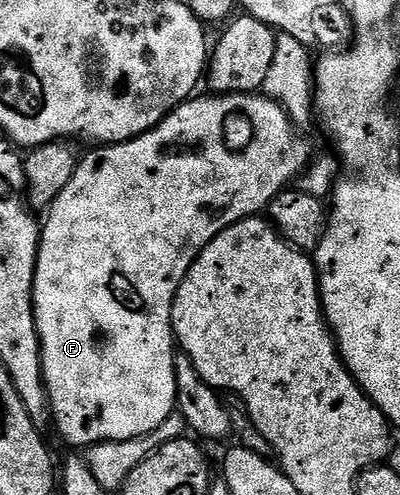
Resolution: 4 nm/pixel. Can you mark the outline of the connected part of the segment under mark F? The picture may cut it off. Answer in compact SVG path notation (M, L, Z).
M231 92L229 94L195 95L180 107L169 112L151 132L125 140L123 144L107 144L91 147L87 156L79 159L72 174L72 182L60 190L60 194L45 213L46 224L41 225L38 241L38 261L34 275L34 317L38 337L42 339L42 359L46 373L46 394L50 398L50 412L58 432L74 447L74 450L89 449L92 444L101 444L103 440L131 440L144 434L152 434L176 411L176 341L172 322L172 306L180 282L188 274L192 262L228 226L249 216L257 216L269 209L271 202L287 187L286 184L302 175L312 160L310 148L294 136L296 128L284 109L276 101L263 94L252 92Z

